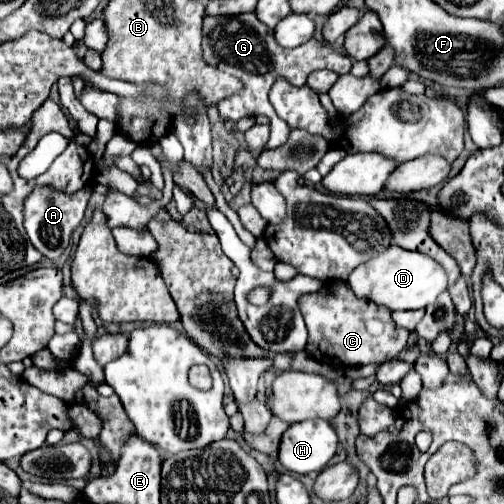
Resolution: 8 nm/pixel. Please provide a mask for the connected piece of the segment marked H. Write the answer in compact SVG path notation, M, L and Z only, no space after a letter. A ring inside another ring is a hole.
M324 419L292 423L282 435L278 461L292 473L320 473L334 457L338 437L334 427Z

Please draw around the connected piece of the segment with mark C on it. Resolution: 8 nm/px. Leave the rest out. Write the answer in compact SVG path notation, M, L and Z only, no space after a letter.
M324 285L322 291L300 299L300 311L310 333L306 353L320 363L336 367L392 361L406 347L410 337L410 331L400 329L392 323L390 311L386 307L380 307L366 299L358 299L348 285Z

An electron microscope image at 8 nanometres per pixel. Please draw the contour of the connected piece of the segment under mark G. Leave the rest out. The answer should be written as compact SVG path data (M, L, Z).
M242 13L232 17L204 17L202 25L202 57L208 65L216 65L220 71L242 79L244 89L234 97L218 103L218 115L222 121L238 121L242 117L266 115L270 119L270 141L266 149L276 149L286 143L290 127L282 123L274 107L268 101L268 91L278 77L286 77L292 85L306 85L306 77L316 69L330 69L344 75L352 67L348 55L336 53L330 45L310 39L295 49L280 47L274 39L272 29L258 21L256 13Z

